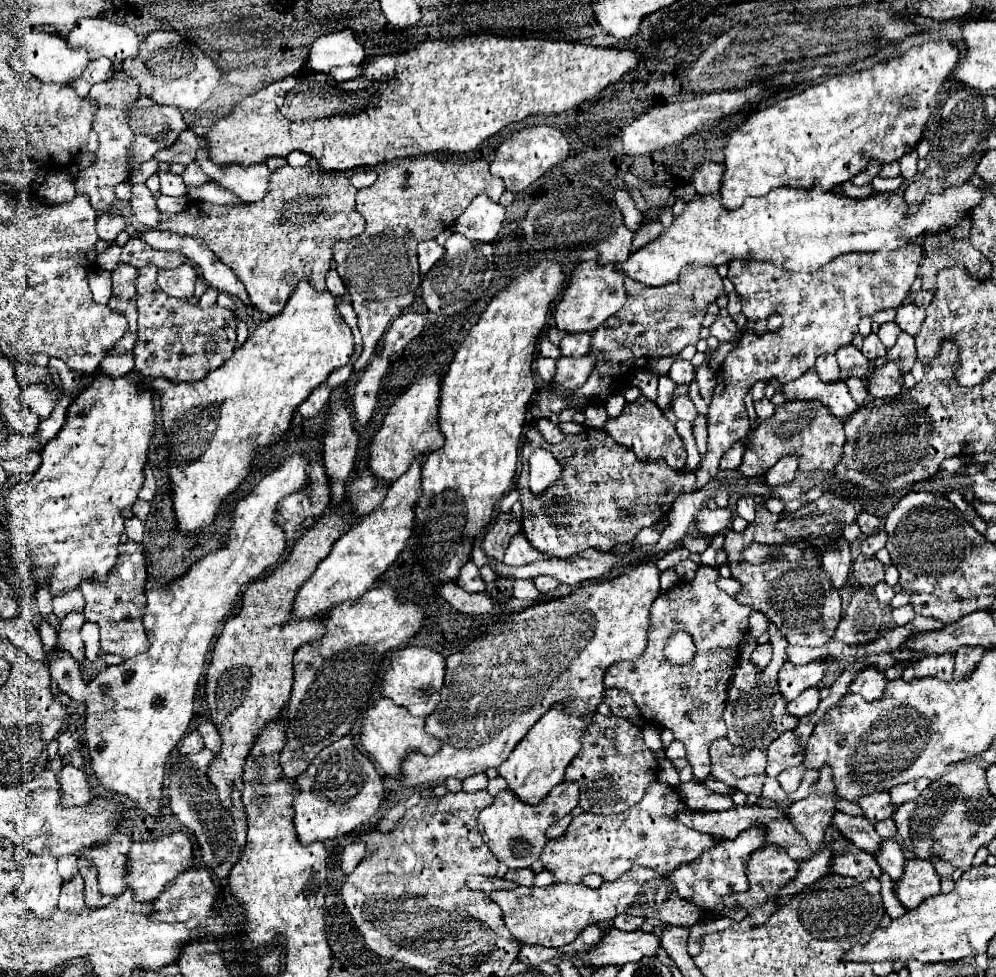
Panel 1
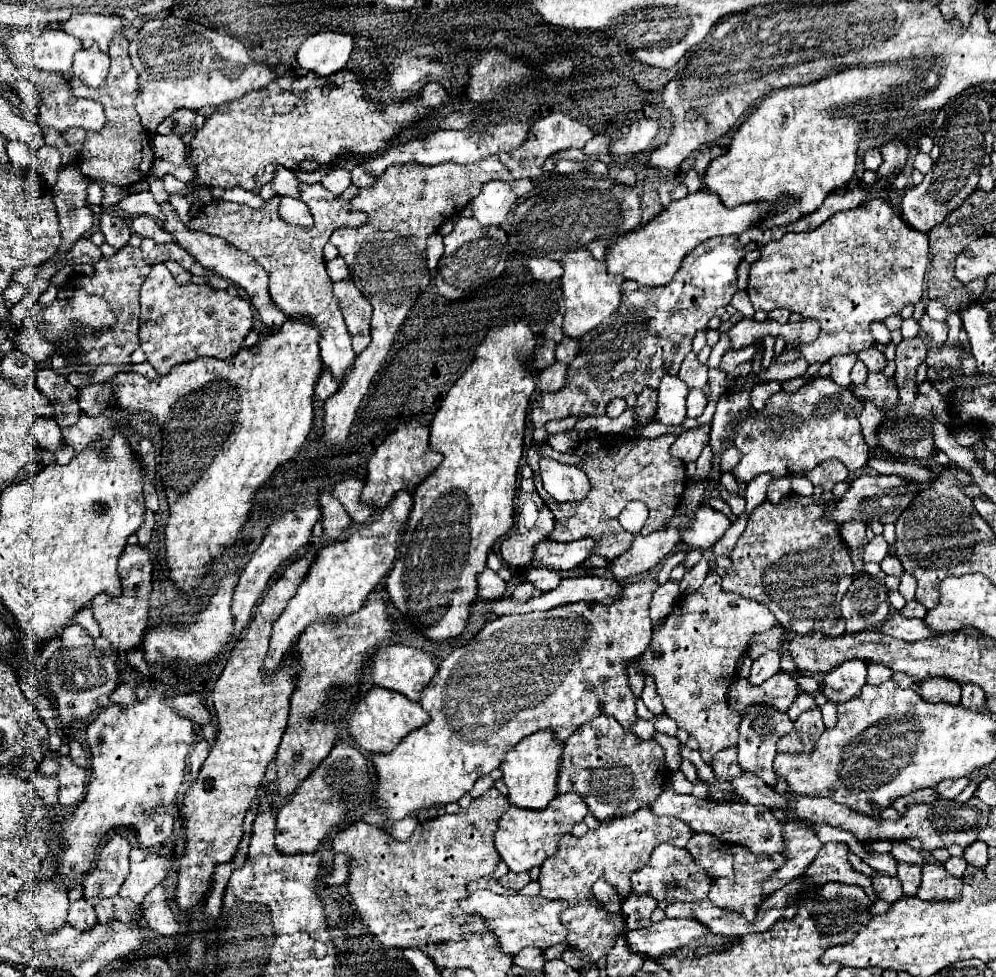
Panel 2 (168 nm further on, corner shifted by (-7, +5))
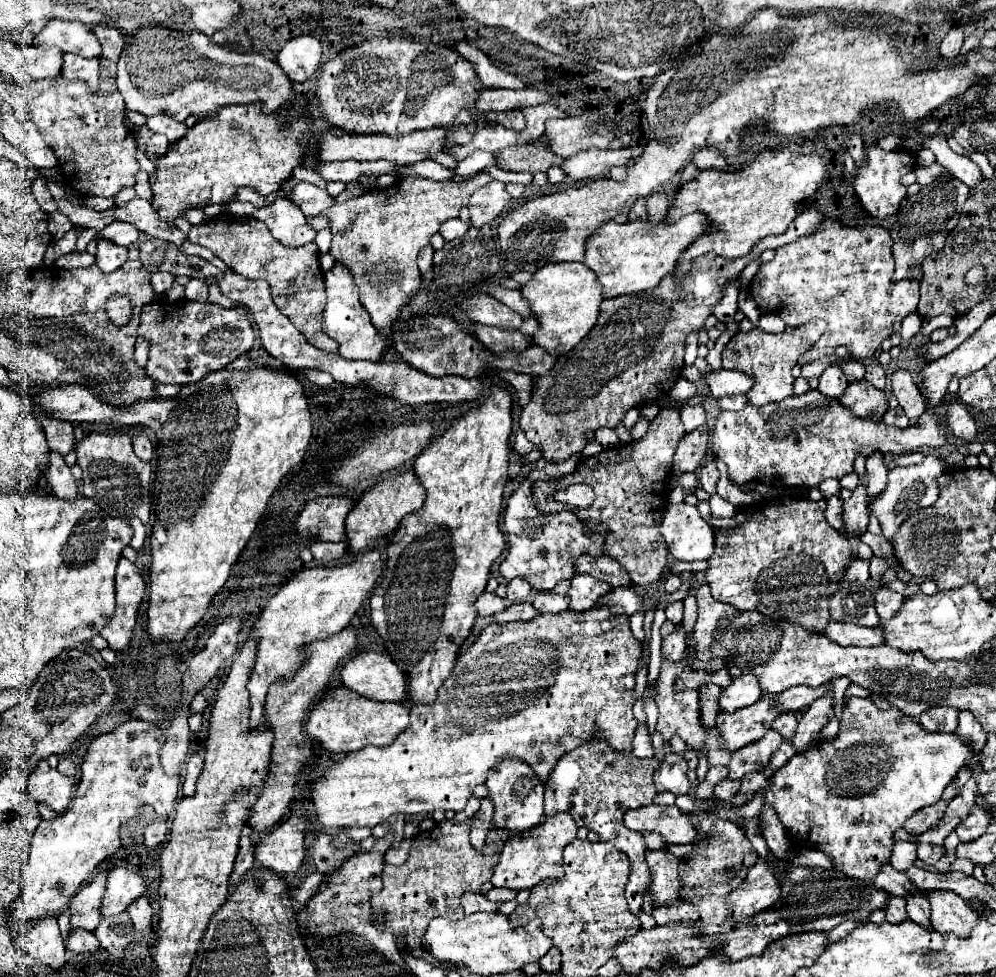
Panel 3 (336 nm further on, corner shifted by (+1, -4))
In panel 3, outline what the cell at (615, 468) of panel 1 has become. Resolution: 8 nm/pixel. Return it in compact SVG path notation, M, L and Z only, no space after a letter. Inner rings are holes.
M661 409L641 439L635 439L629 445L603 449L599 455L581 461L579 469L561 481L537 481L533 489L535 505L545 513L561 511L563 503L555 501L553 493L559 487L563 489L565 481L589 481L589 487L595 493L595 501L591 507L577 509L575 513L583 517L583 521L591 521L591 525L595 525L595 521L607 521L607 525L611 525L611 537L607 539L603 553L623 563L623 569L631 573L635 585L645 587L655 583L667 565L667 545L659 533L659 527L669 495L673 455L683 435L685 427L679 419L679 409Z

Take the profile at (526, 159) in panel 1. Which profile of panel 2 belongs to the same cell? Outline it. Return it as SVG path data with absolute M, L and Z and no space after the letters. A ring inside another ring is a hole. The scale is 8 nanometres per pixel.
M555 112L538 119L531 129L527 140L517 146L511 152L501 152L501 162L509 168L509 172L515 178L539 178L543 174L543 162L551 156L555 156L561 150L569 150L569 148L583 148L589 140L593 138L593 130L589 130L587 126L579 124L577 120L571 120L569 116L565 116L563 112Z

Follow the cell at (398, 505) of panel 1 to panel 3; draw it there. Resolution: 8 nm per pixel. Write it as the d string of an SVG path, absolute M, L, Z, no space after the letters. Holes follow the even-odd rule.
M365 551L355 563L343 567L315 567L301 571L293 581L285 583L261 611L259 619L253 625L251 637L257 641L255 665L251 669L251 677L247 689L251 693L251 709L249 709L249 727L257 729L263 725L263 705L265 695L271 683L279 679L293 679L301 663L305 661L303 647L311 641L327 639L339 631L343 631L351 617L361 607L365 595L373 591L379 575L383 571L383 561L379 551Z

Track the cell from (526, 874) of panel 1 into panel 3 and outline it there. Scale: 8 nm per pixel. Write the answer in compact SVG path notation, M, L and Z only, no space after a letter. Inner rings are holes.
M491 889L485 897L489 899L489 901L499 901L499 903L503 903L503 901L511 901L511 899L515 899L515 891L513 889Z

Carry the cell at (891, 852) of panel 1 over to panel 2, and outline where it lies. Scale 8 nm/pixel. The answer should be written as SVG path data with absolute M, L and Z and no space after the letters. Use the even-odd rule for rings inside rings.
M897 862L897 878L903 884L903 892L907 896L915 896L917 888L919 888L919 876L921 876L921 868L917 864L907 864L907 862Z

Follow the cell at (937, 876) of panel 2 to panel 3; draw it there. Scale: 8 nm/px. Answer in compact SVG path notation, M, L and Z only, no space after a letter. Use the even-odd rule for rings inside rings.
M929 891L931 923L939 933L955 933L957 937L969 937L977 923L977 913L951 891Z

